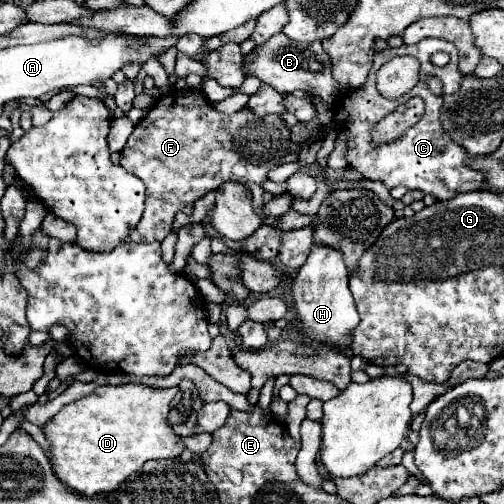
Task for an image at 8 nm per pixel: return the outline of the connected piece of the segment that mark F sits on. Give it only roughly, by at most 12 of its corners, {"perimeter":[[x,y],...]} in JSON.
{"perimeter":[[160,96],[120,164],[146,184],[136,242],[222,182],[262,184],[290,150],[280,114]]}

